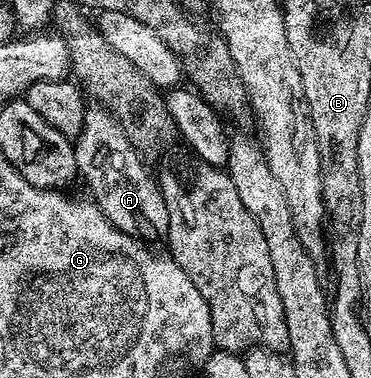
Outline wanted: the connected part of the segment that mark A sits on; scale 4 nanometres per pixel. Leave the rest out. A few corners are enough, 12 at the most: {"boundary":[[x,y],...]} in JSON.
{"boundary":[[85,108],[79,176],[109,223],[163,242],[163,188],[114,115]]}

